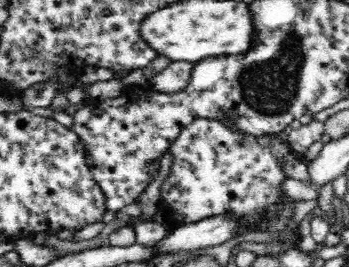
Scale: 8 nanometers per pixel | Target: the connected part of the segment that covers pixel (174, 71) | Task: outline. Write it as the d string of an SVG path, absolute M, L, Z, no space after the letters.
M171 61L164 70L149 79L148 87L157 92L173 93L187 87L194 70L194 63Z

